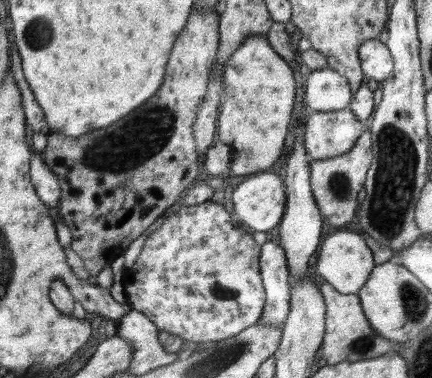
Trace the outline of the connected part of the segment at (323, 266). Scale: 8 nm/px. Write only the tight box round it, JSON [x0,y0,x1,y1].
[313,229,375,295]

